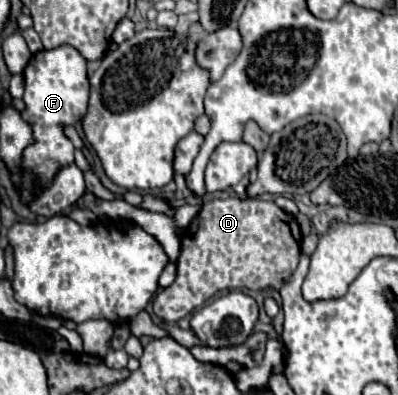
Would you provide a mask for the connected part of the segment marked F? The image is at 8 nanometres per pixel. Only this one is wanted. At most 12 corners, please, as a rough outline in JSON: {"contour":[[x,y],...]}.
{"contour":[[43,49],[23,71],[23,165],[49,183],[73,163],[63,125],[89,101],[87,61]]}

